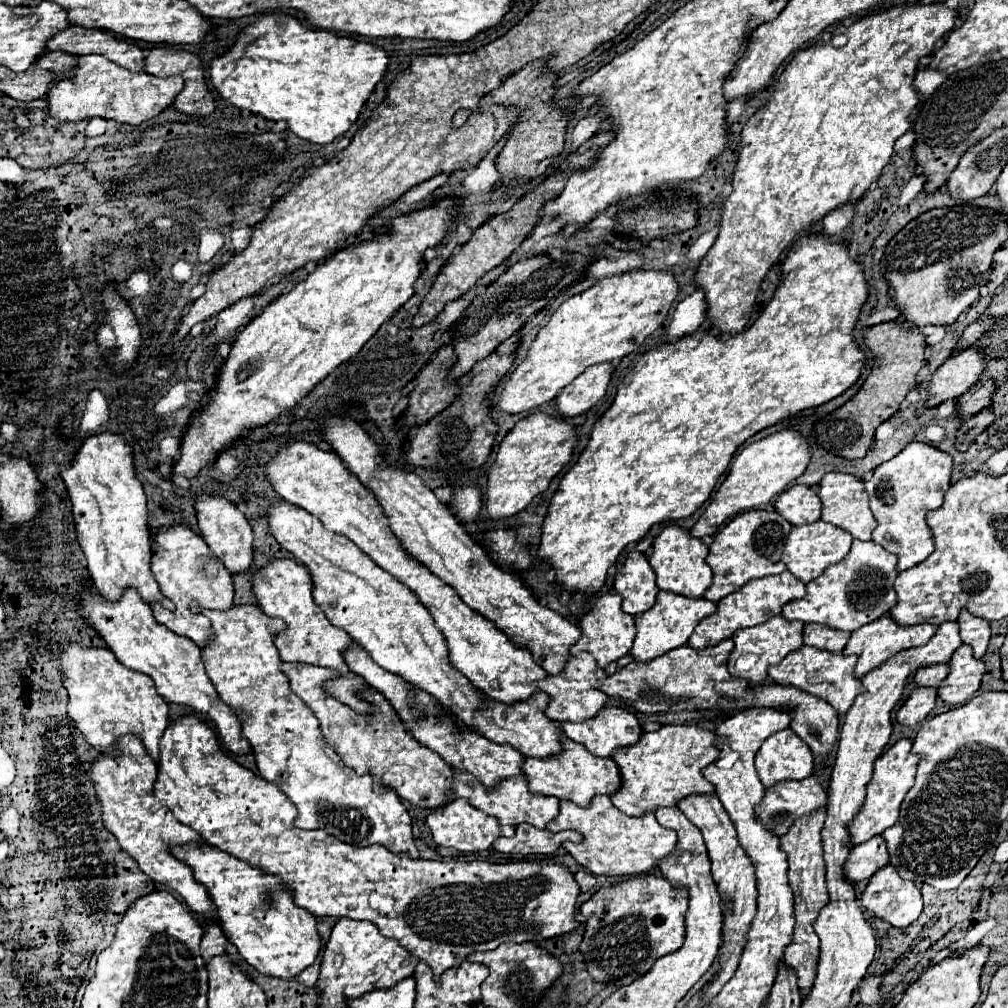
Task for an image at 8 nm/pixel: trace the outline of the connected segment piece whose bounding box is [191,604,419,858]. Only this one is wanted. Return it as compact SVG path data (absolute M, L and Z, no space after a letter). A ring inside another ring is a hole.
M197 604L191 606L193 612L205 614L213 624L213 642L203 648L203 662L205 670L215 684L219 698L233 710L233 714L241 720L241 736L253 746L255 760L259 774L275 782L279 790L295 804L299 816L295 818L297 828L321 828L327 834L333 834L341 842L353 846L371 846L381 844L387 850L401 854L409 852L411 858L419 858L419 850L415 848L413 834L411 834L411 818L407 808L403 806L401 798L393 788L383 788L381 792L373 790L373 776L363 774L359 776L355 770L347 768L337 752L325 744L319 722L309 712L309 708L291 692L289 678L281 670L279 652L275 648L275 636L287 630L287 624L279 618L269 618L259 606L233 606L225 612L221 610L199 610Z

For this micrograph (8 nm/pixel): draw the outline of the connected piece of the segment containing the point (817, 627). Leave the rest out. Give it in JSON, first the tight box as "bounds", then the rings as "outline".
{"bounds":[803,624,851,654],"outline":[[[805,624],[805,632],[803,632],[807,646],[835,652],[835,654],[839,654],[845,648],[849,636],[851,636],[849,632],[833,630],[833,628],[821,626],[821,624]]]}

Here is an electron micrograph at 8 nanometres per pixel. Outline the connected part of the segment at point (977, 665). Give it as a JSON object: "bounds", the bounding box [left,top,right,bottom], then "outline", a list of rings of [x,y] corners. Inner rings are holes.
{"bounds":[937,644,985,706],"outline":[[[963,644],[959,650],[953,652],[949,666],[951,672],[937,690],[943,702],[959,706],[965,704],[979,690],[985,674],[985,664],[983,660],[977,660],[973,656],[971,646]]]}

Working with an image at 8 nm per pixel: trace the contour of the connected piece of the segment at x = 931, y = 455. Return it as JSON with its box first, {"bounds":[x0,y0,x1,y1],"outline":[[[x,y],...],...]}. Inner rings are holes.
{"bounds":[865,442,951,572],"outline":[[[911,442],[897,456],[877,466],[871,478],[865,480],[871,512],[877,520],[873,540],[899,558],[897,572],[917,566],[933,552],[935,542],[931,528],[925,522],[925,514],[927,510],[935,510],[943,504],[943,496],[949,490],[951,462],[951,456],[935,446]]]}

